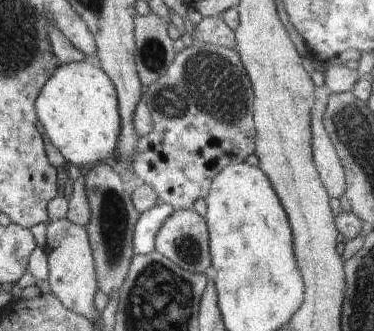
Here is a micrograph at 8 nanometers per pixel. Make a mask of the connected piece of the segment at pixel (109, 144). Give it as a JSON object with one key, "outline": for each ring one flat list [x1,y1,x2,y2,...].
{"outline":[[89,59,85,62,60,64,55,74,51,75,38,94,35,110,51,144,59,150,67,164,75,164,78,167,85,164,97,164,103,162,117,149,121,119,119,118,116,88,113,81,95,61]]}

